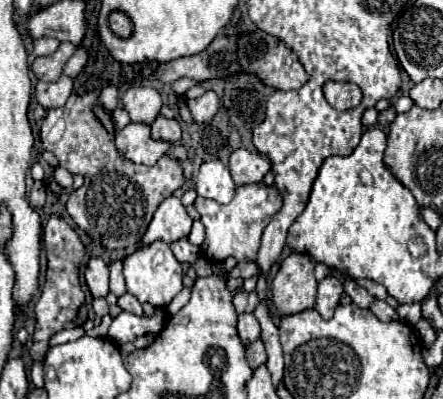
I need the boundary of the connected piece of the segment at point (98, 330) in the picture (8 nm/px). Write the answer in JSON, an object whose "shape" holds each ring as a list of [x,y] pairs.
{"shape":[[[105,315],[102,318],[101,323],[98,326],[95,326],[92,330],[86,332],[86,335],[91,337],[105,337],[107,335],[108,329],[112,322],[112,317],[110,315]]]}

